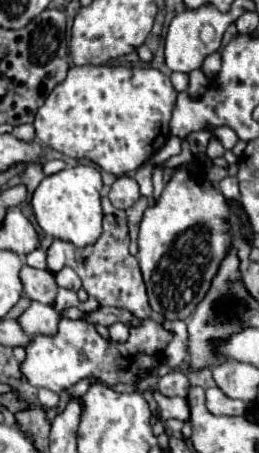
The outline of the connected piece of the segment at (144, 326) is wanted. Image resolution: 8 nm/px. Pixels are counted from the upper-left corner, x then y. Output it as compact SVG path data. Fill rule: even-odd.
M62 318L58 324L56 336L34 336L32 344L26 346L26 360L22 362L22 374L36 388L48 388L52 392L62 392L84 378L96 378L108 386L114 384L134 384L146 378L158 364L164 346L168 346L168 330L160 326L162 318L146 318L134 326L134 334L130 332L124 344L102 338L94 324L84 320L68 320ZM132 370L132 374L128 374Z

